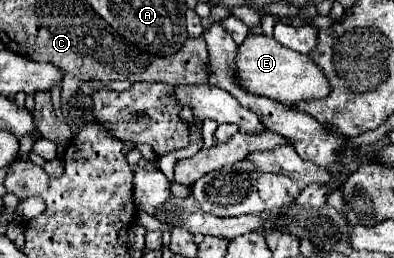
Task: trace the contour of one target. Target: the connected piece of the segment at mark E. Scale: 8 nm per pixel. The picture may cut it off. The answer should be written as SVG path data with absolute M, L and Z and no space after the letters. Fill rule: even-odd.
M248 34L248 38L236 48L236 84L250 94L266 96L284 104L296 104L308 98L324 98L330 92L328 80L308 56L278 44L266 34Z

